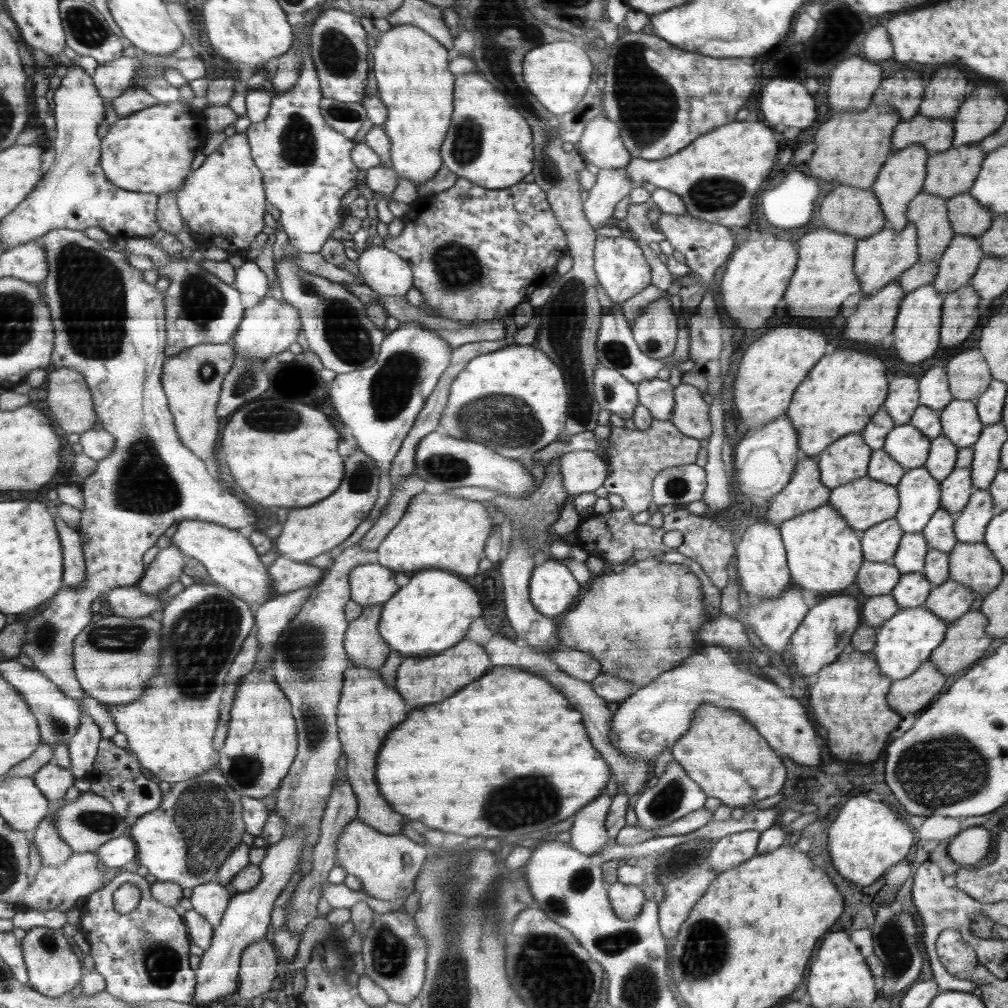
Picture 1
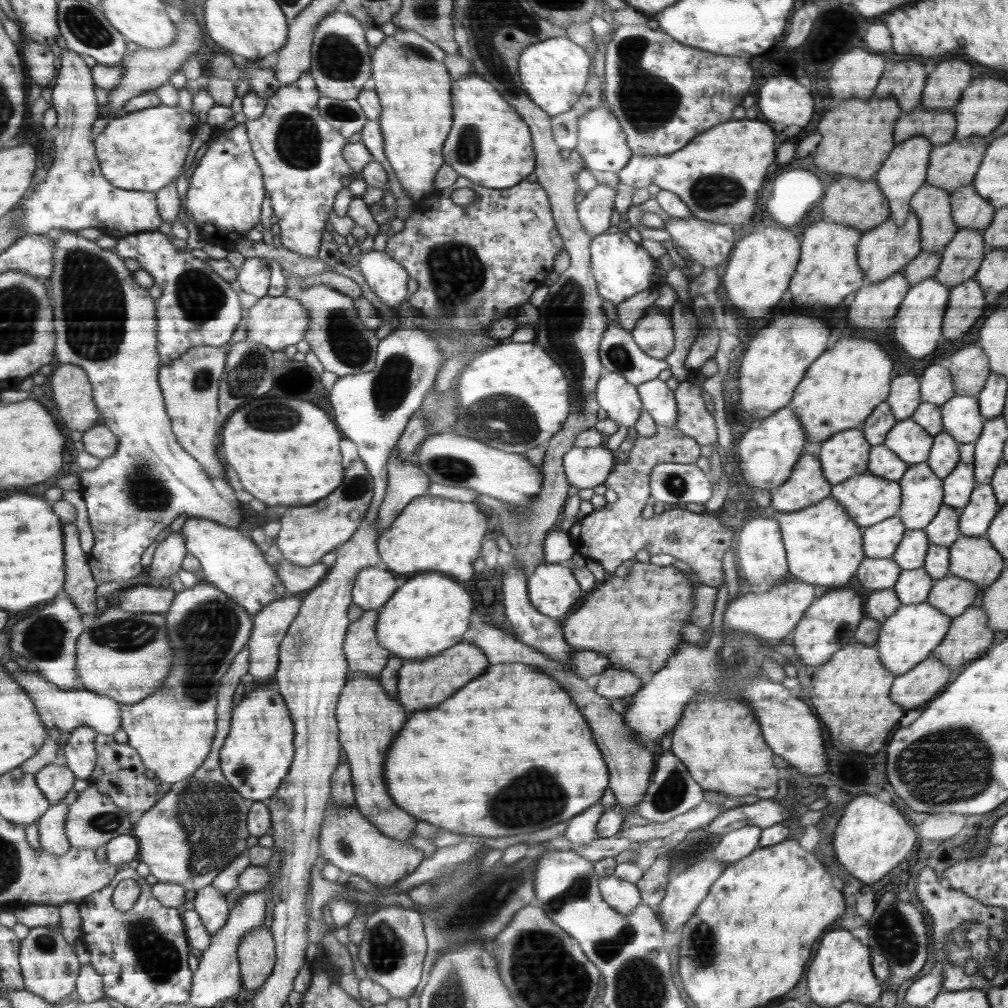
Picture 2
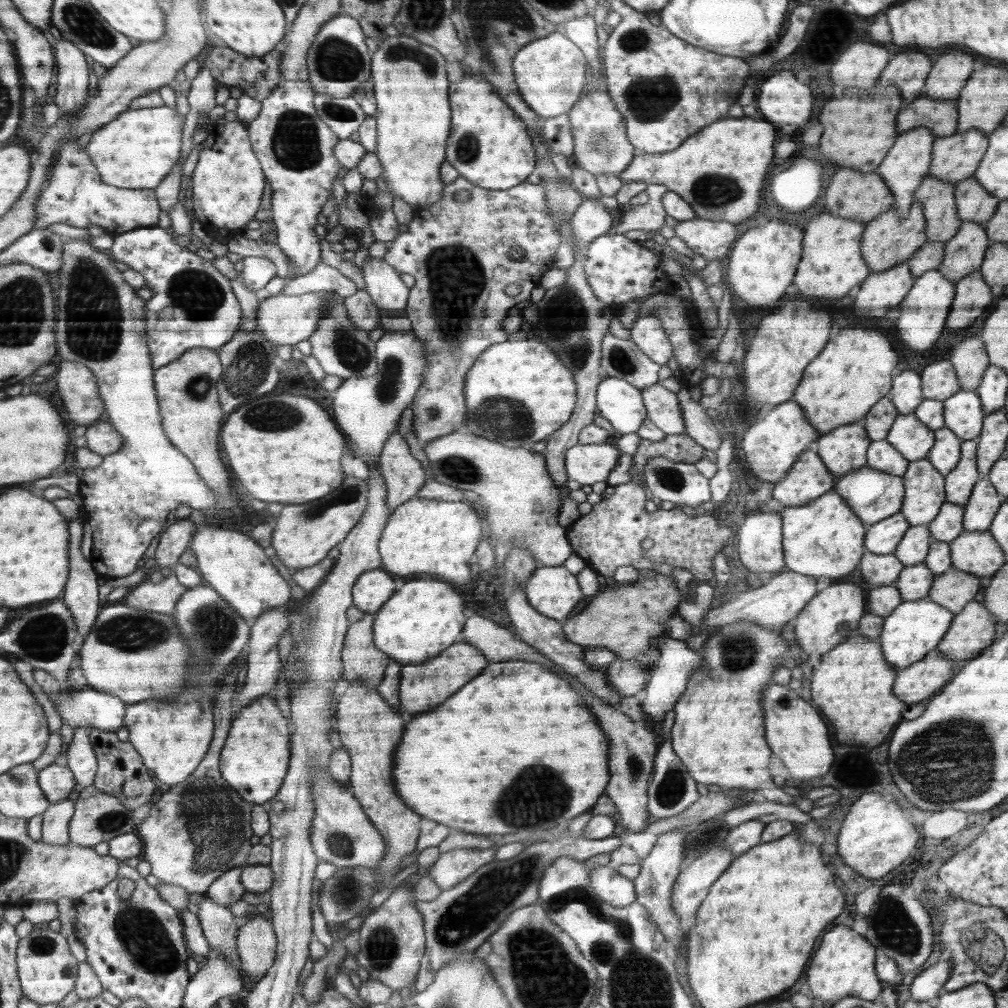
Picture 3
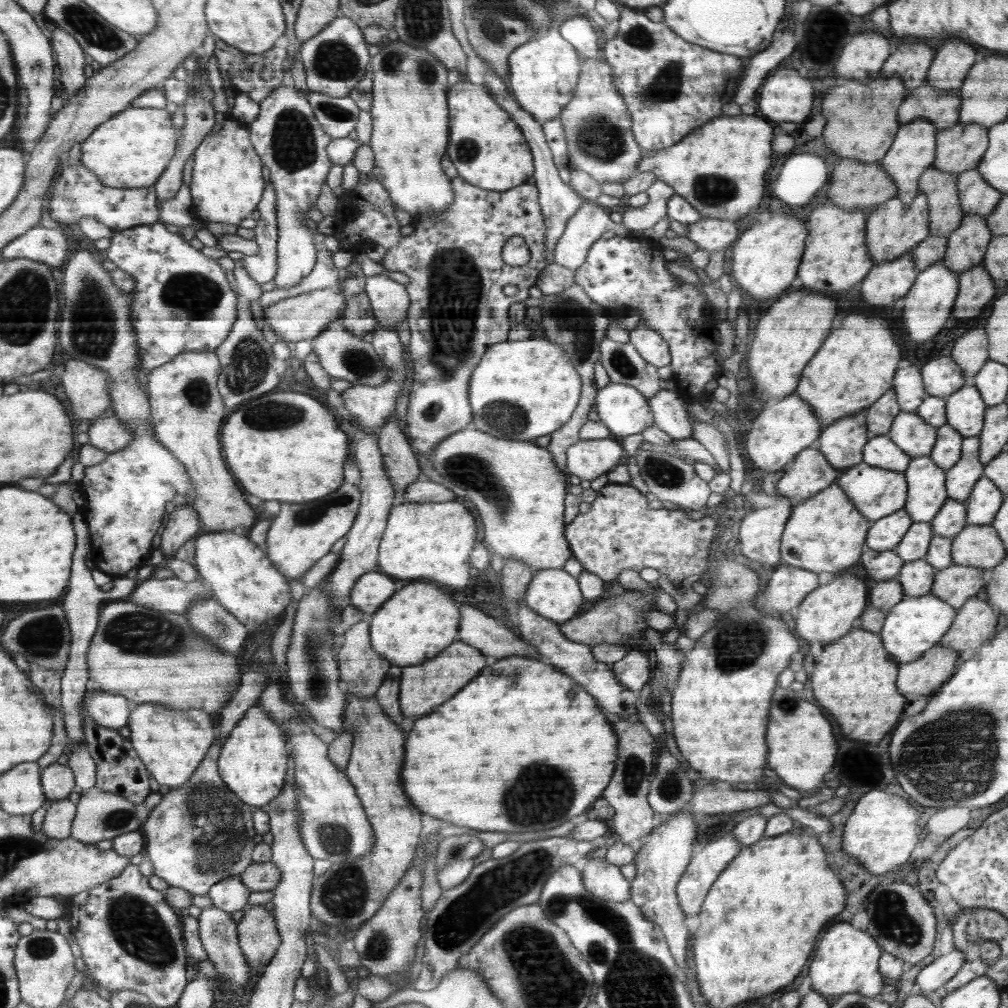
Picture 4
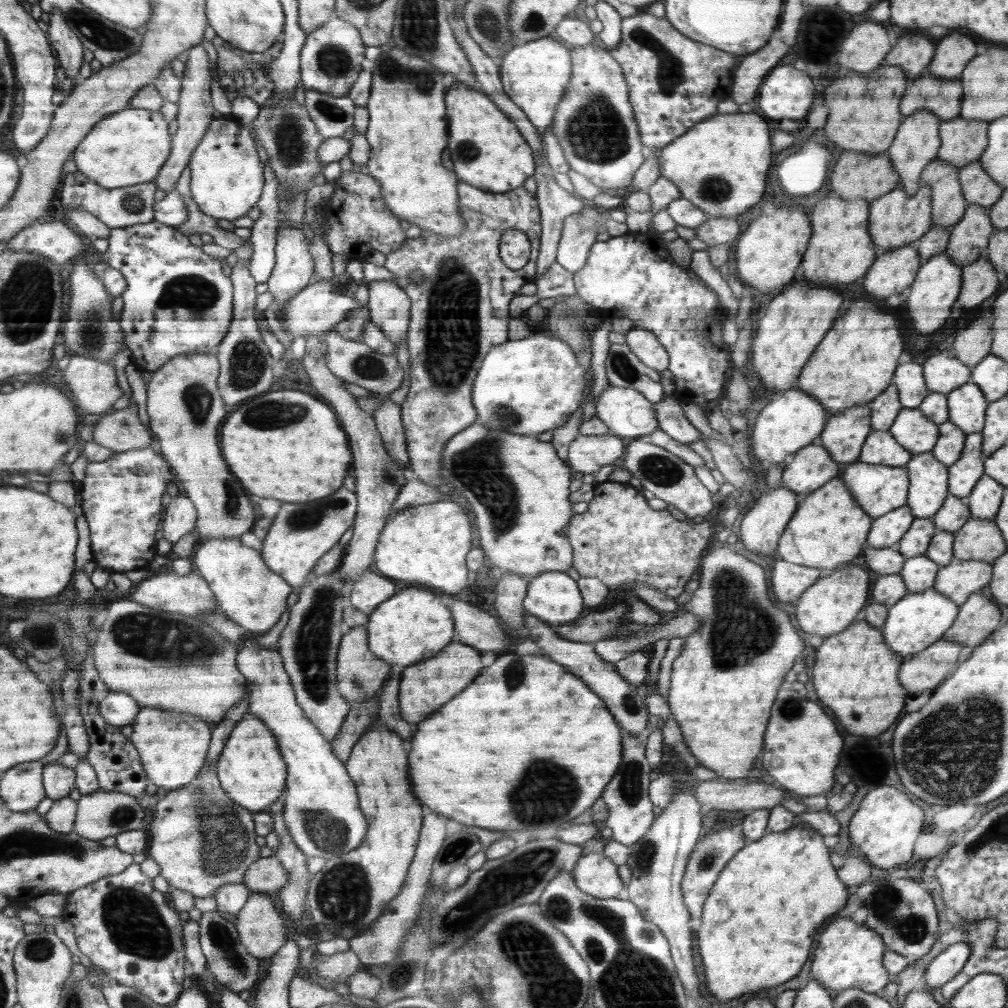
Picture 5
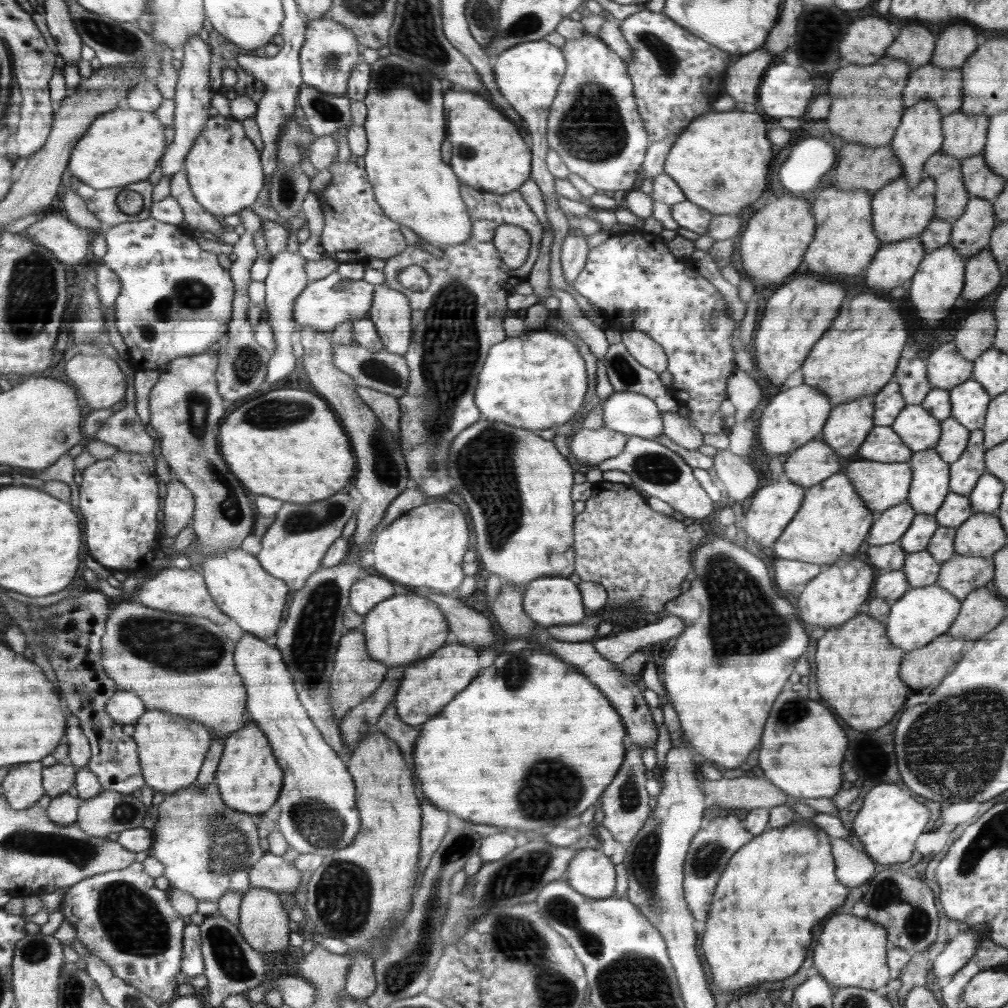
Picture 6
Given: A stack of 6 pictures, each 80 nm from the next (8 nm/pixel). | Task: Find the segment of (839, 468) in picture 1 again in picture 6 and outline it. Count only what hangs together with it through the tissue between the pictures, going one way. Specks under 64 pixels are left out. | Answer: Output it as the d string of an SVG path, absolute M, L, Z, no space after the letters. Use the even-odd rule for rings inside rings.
M871 395L834 407L822 436L842 459L856 456L876 426L876 400L876 395Z

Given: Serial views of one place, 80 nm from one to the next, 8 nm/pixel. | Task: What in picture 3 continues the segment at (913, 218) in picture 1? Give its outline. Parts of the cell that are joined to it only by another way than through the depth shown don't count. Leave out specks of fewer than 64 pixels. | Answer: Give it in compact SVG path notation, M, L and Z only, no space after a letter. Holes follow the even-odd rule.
M928 174L917 188L916 192L917 202L924 205L925 223L928 225L925 230L926 236L930 242L948 242L961 228L962 220L957 216L957 203L956 203L956 188L955 185L934 178Z

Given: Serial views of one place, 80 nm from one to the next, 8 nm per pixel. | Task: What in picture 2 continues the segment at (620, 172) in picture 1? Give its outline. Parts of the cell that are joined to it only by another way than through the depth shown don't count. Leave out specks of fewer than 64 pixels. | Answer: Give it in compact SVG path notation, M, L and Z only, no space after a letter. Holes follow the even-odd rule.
M597 183L592 192L577 204L578 218L582 226L593 237L610 228L610 217L615 206L616 192L608 185Z

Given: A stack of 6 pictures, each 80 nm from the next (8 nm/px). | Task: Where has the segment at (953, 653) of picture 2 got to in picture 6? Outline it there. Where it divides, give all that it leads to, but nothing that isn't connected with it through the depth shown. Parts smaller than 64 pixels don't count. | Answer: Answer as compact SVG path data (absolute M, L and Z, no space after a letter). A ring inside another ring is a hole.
M979 588L962 602L960 614L948 633L954 637L964 636L966 640L978 640L1003 621L1004 612L1006 604L1000 598L992 596L986 588Z

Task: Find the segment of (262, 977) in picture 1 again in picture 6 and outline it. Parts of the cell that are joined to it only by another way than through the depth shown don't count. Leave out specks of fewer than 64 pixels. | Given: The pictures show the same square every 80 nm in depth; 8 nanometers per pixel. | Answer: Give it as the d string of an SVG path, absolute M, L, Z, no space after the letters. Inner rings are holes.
M250 888L243 894L239 909L239 932L244 941L261 955L278 950L286 950L290 934L289 910L284 910L282 900L276 892L266 888Z

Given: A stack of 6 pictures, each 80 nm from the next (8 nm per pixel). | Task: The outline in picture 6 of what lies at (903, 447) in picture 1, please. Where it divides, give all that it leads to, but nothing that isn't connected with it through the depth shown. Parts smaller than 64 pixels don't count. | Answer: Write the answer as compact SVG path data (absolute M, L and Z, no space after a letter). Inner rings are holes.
M921 405L907 406L891 425L913 452L936 448L942 430L942 422Z

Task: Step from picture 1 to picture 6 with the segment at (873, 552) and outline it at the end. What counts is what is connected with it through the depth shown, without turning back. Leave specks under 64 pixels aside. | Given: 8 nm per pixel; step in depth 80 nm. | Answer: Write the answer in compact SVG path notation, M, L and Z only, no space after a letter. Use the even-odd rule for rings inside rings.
M908 499L879 513L878 520L873 524L870 532L869 544L882 546L899 542L916 515Z

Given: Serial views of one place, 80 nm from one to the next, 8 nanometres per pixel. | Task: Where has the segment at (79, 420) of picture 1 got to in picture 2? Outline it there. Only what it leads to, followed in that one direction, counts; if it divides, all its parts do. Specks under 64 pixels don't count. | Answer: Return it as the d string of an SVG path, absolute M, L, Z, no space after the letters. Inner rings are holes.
M61 364L52 374L54 400L68 431L90 431L101 418L89 372L77 364Z

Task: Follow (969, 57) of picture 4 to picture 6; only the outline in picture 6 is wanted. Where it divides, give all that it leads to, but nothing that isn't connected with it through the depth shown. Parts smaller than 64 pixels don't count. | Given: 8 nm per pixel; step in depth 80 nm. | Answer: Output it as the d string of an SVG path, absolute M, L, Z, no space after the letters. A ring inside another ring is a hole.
M953 23L938 37L932 65L938 68L962 68L978 47L977 30L968 23Z

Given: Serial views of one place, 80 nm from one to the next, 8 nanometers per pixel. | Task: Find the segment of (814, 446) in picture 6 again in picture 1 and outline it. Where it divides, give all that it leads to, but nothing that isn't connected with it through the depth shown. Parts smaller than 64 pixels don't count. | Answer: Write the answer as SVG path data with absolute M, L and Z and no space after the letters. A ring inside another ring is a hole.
M804 457L789 484L769 501L765 520L779 527L791 518L825 506L830 495L830 488L821 483L820 462L816 457Z

